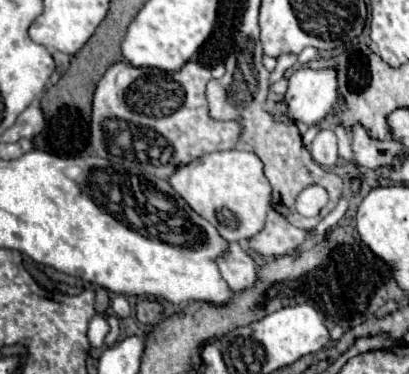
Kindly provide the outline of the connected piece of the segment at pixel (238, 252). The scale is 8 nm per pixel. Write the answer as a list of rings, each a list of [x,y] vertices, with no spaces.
[[[231,243],[227,253],[219,259],[219,269],[221,269],[223,279],[229,283],[229,287],[235,293],[245,291],[253,287],[253,283],[257,283],[259,265],[237,243]]]

